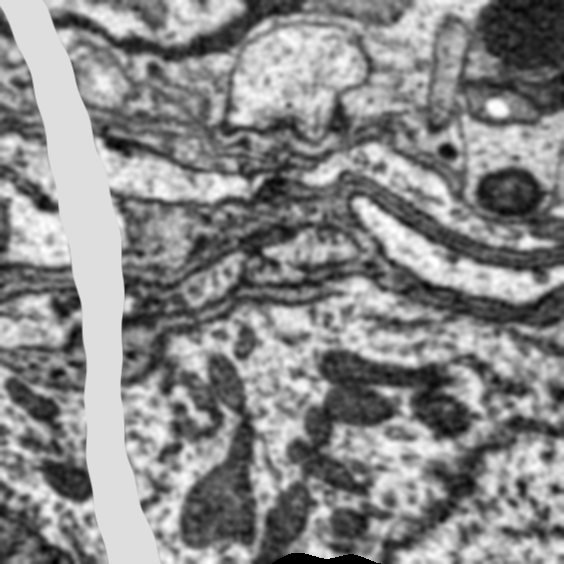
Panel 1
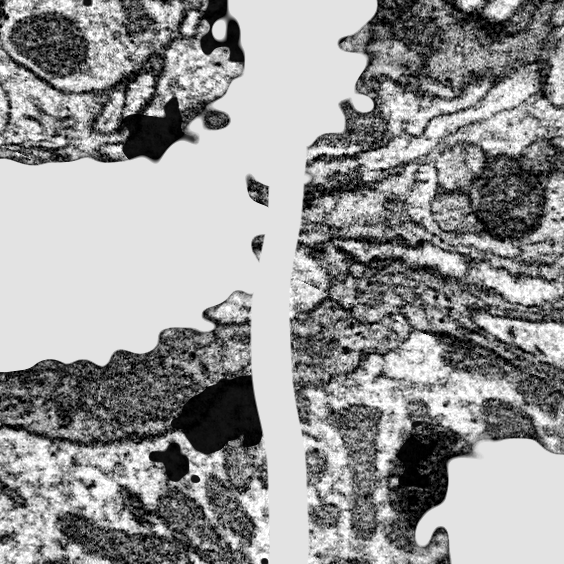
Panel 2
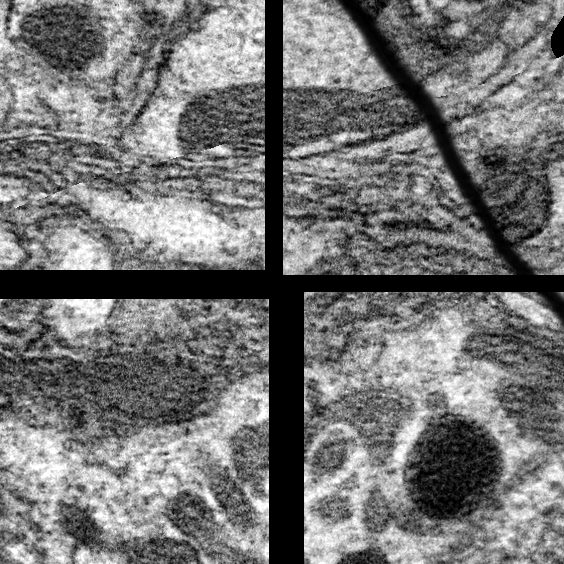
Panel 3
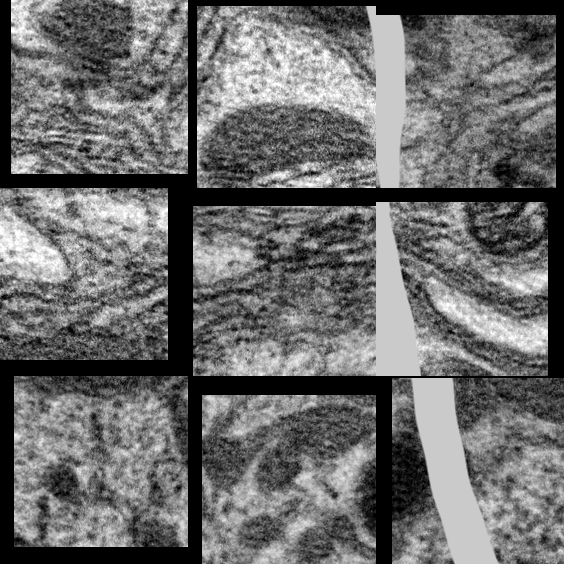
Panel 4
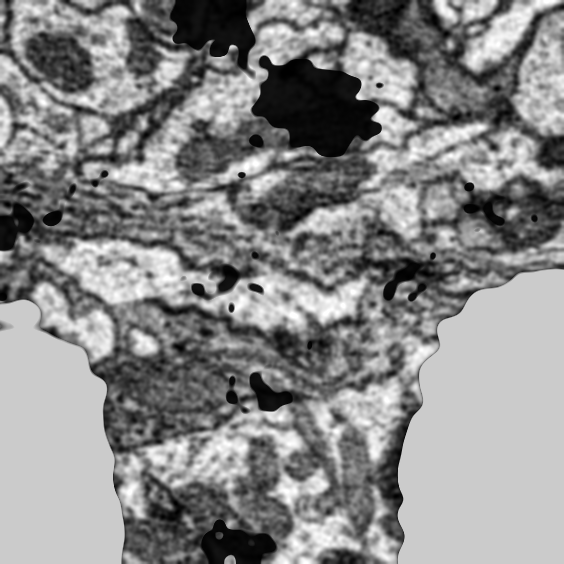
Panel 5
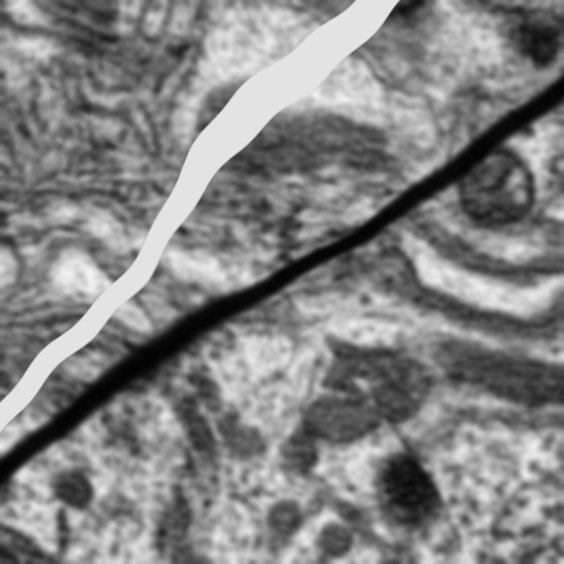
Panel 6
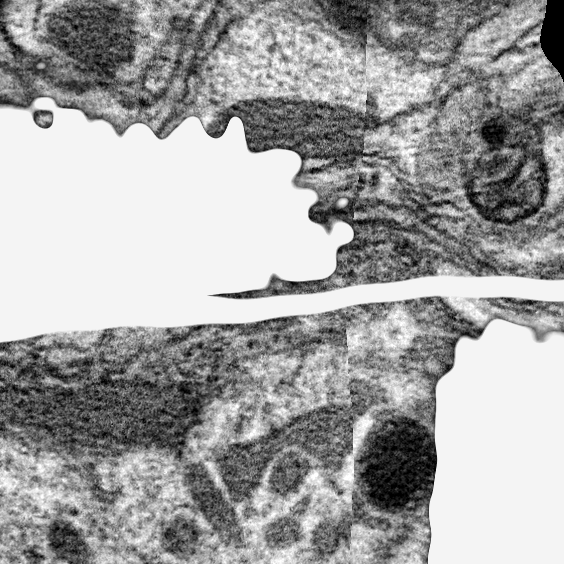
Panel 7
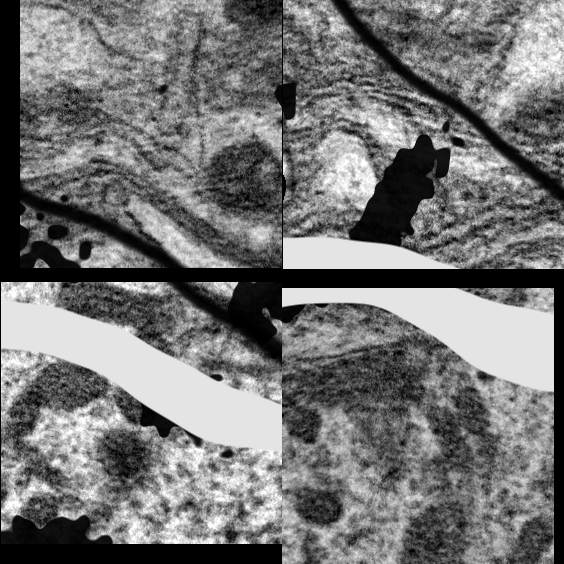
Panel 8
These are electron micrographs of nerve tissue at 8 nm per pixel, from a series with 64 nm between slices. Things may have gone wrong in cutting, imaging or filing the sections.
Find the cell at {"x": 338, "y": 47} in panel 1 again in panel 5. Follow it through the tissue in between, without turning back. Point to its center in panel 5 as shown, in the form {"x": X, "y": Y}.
{"x": 261, "y": 124}

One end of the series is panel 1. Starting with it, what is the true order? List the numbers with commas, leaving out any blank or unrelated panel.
1, 8, 6, 4, 7, 3, 2, 5

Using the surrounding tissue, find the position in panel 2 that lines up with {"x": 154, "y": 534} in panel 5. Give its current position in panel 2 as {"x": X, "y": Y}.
{"x": 130, "y": 544}

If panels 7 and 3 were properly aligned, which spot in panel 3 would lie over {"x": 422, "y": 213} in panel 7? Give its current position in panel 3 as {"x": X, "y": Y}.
{"x": 459, "y": 212}

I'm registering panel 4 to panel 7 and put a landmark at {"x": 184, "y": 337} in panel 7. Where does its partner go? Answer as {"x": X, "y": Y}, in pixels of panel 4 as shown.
{"x": 146, "y": 294}

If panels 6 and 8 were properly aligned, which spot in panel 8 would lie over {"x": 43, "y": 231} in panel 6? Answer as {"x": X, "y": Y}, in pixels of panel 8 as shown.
{"x": 322, "y": 133}

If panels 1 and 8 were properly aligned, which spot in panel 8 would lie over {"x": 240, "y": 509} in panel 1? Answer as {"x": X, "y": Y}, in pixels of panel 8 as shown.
{"x": 464, "y": 547}

